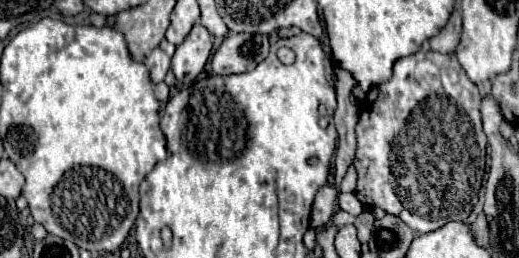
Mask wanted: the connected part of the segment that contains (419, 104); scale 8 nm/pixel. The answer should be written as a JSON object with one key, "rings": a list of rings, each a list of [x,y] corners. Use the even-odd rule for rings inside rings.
{"rings":[[[428,51],[428,53],[414,53],[408,57],[402,57],[394,63],[392,67],[392,79],[386,83],[380,83],[376,87],[372,87],[366,95],[366,103],[362,105],[360,111],[360,121],[356,127],[356,135],[358,135],[358,149],[356,149],[356,157],[354,157],[354,167],[358,171],[358,187],[356,187],[356,197],[360,199],[360,203],[364,205],[364,209],[376,209],[382,207],[386,213],[398,215],[412,231],[418,233],[430,233],[440,229],[442,225],[450,223],[450,221],[464,221],[472,207],[478,201],[478,191],[482,187],[482,177],[484,177],[484,159],[486,159],[486,135],[482,131],[482,119],[480,119],[480,93],[478,87],[468,79],[466,71],[462,69],[462,65],[458,63],[454,53],[436,53],[436,51]]]}

